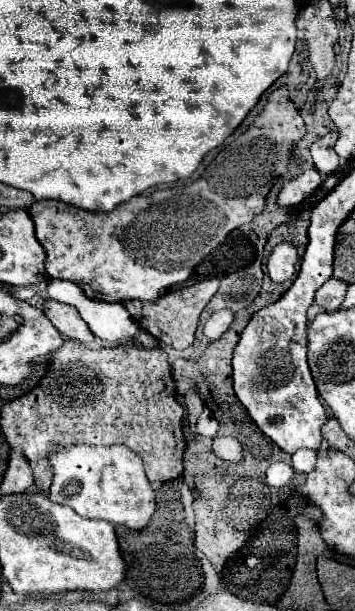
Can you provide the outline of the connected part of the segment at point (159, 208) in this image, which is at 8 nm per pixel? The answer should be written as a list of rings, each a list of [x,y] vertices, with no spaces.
[[[279,86],[271,92],[265,108],[257,114],[255,122],[241,136],[229,142],[207,166],[203,176],[191,184],[155,190],[151,198],[141,194],[133,196],[131,200],[121,202],[111,212],[89,212],[59,200],[35,202],[29,212],[35,222],[37,240],[47,254],[47,274],[51,278],[75,282],[93,300],[157,300],[157,286],[163,286],[163,246],[165,250],[179,250],[167,246],[219,246],[231,230],[251,222],[257,214],[261,214],[267,194],[279,180],[279,172],[287,170],[291,150],[297,140],[305,136],[305,132],[305,122],[295,104],[289,100],[289,88]]]

